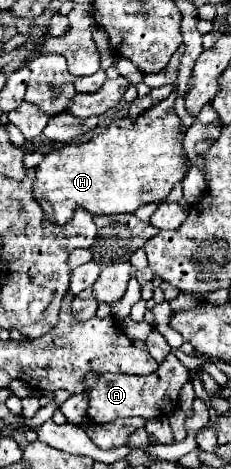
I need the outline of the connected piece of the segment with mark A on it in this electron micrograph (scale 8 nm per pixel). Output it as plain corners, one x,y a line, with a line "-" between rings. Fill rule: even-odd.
167,355
159,369
149,375
113,375
103,373
97,385
89,391
89,419
95,423
113,423
119,417
141,415
145,419
155,419
169,415
179,401
179,391
189,379
189,369
185,369
175,355

